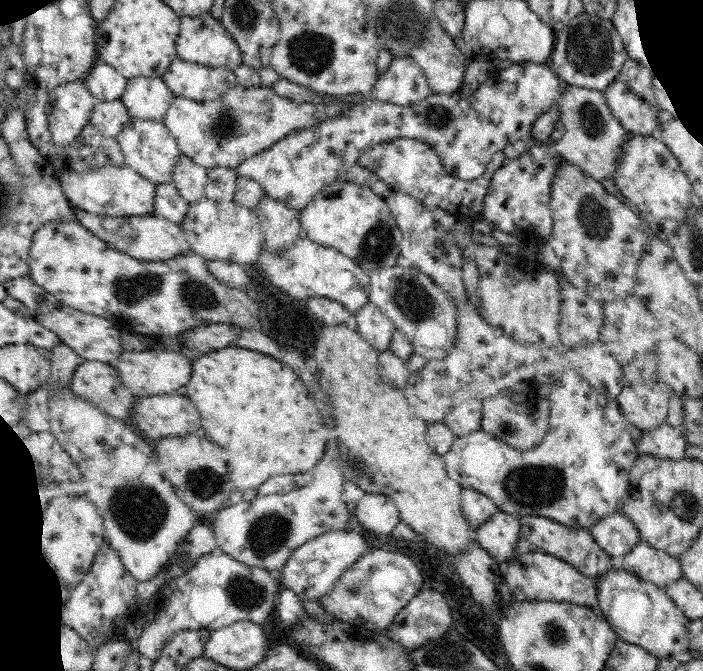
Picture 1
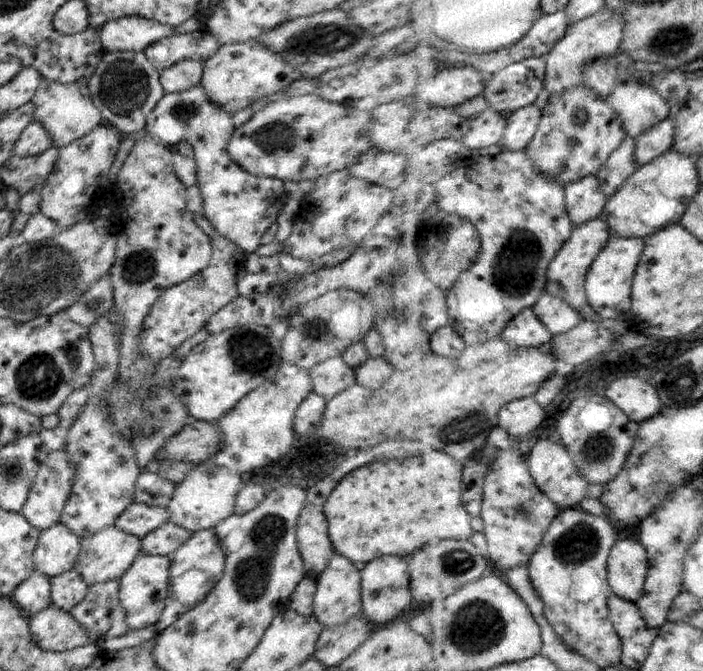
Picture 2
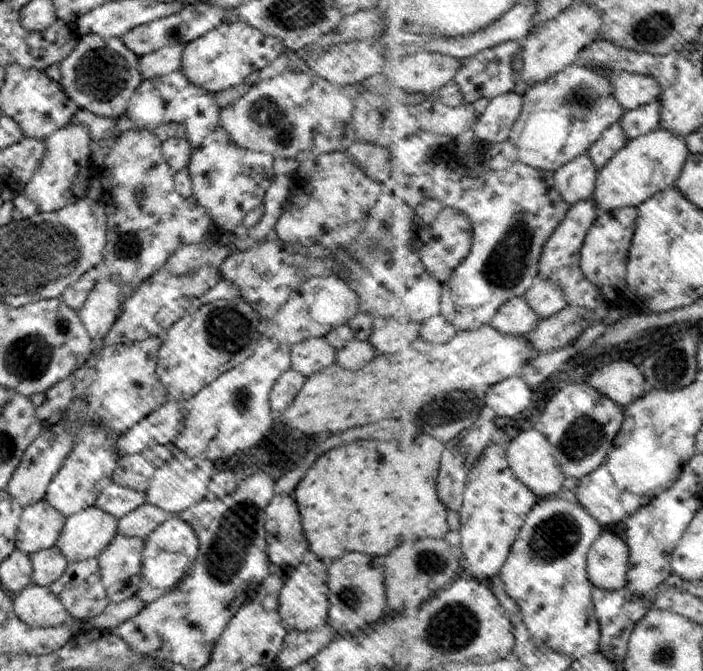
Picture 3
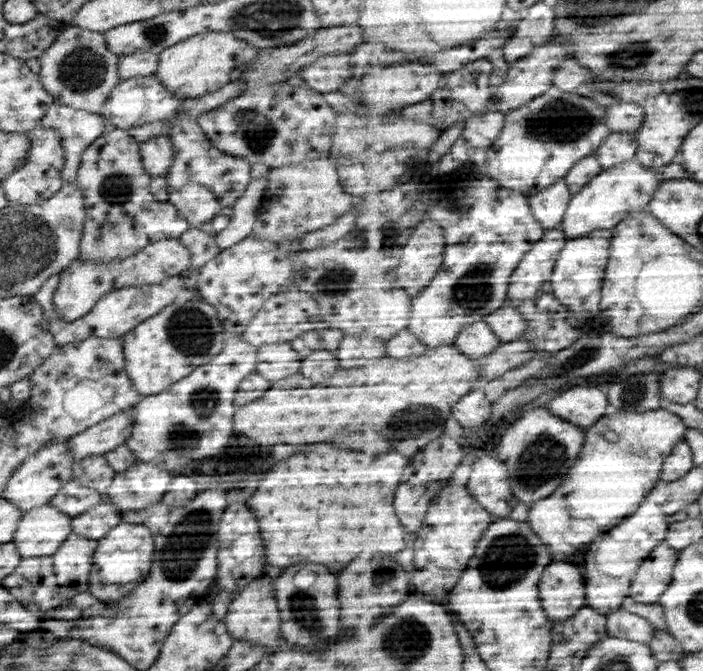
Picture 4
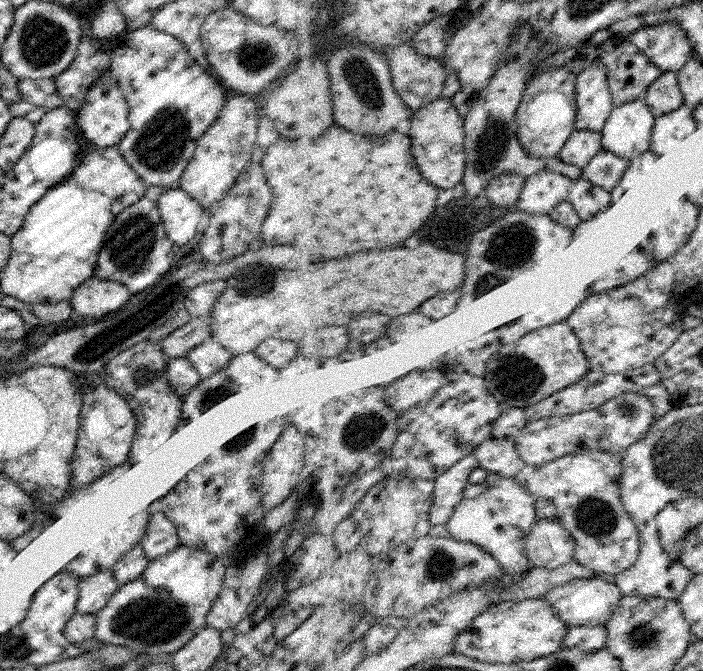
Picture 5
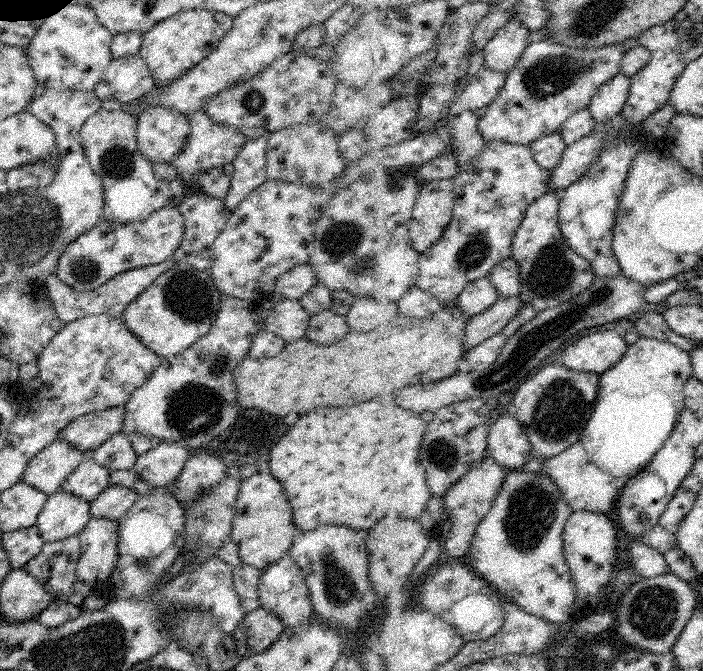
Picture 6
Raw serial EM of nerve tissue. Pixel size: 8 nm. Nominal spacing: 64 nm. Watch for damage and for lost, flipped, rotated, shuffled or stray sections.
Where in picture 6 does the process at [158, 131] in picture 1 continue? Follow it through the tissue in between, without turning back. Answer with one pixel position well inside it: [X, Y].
[63, 516]

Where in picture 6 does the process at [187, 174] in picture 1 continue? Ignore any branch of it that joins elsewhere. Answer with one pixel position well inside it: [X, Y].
[88, 481]

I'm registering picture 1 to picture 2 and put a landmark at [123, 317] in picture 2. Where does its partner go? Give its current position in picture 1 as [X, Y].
[387, 115]

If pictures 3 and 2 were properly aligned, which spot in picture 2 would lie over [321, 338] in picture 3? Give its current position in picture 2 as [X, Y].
[339, 357]

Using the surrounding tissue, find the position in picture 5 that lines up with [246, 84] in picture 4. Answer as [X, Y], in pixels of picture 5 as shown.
[453, 616]

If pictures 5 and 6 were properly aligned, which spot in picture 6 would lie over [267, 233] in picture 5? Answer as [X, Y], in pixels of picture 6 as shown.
[419, 423]

